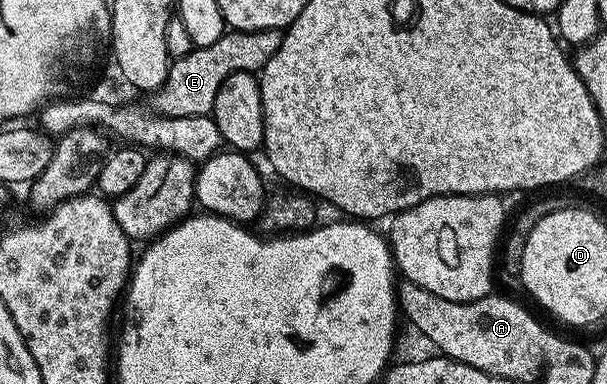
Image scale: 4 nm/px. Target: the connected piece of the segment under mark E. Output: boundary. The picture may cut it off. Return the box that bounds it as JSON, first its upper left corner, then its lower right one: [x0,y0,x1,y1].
[154,28,284,116]

